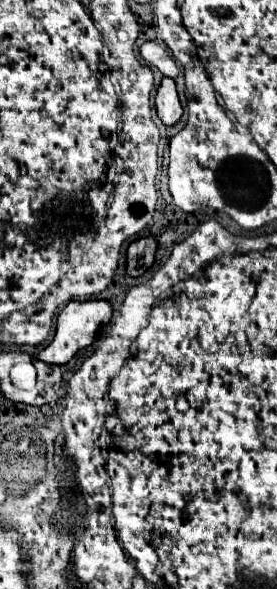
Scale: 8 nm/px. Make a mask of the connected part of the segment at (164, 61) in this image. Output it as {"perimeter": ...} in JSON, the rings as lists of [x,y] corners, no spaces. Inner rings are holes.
{"perimeter":[[[145,41],[145,43],[141,45],[139,53],[141,53],[141,57],[145,59],[145,63],[153,65],[161,75],[173,77],[173,79],[177,77],[179,69],[177,69],[175,61],[171,59],[171,55],[165,51],[165,47],[163,47],[161,43],[157,43],[157,41]]]}

